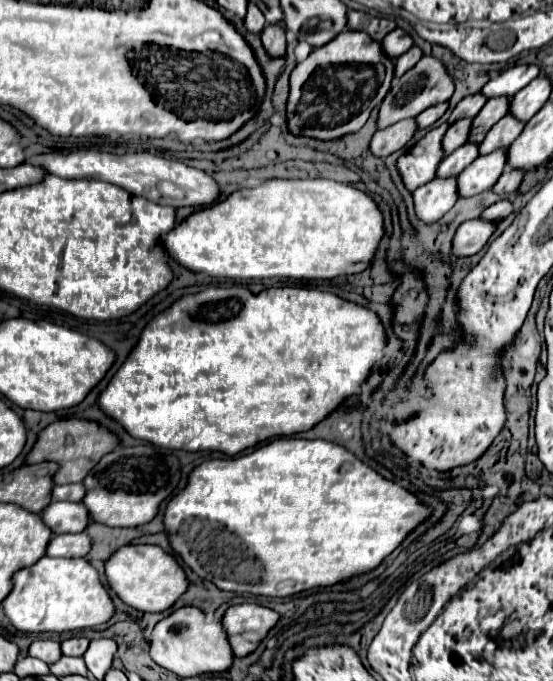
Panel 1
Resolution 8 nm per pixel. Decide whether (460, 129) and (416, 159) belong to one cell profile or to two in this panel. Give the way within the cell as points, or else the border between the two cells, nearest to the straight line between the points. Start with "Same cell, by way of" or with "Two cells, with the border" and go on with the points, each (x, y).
Two cells, with the border (445, 156), (441, 146), (441, 142), (443, 136), (446, 134), (446, 131), (448, 130), (449, 125)

